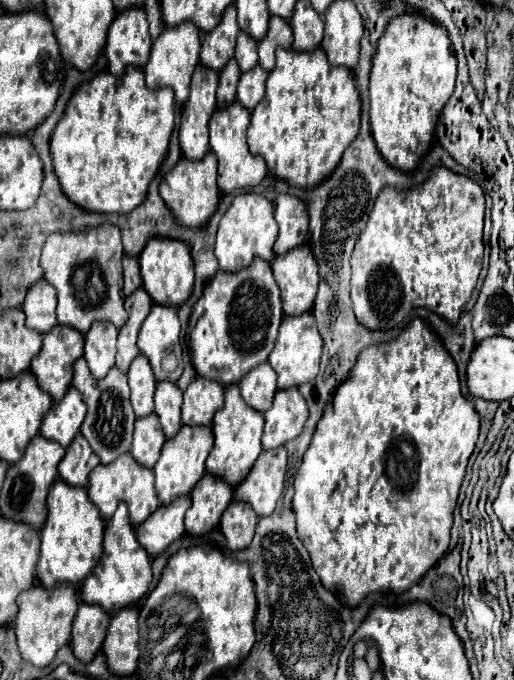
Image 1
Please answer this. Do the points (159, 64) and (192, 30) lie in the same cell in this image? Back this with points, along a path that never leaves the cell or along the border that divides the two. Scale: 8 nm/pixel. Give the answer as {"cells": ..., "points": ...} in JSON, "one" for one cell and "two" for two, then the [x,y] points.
{"cells":"one","points":[[159,54]]}

